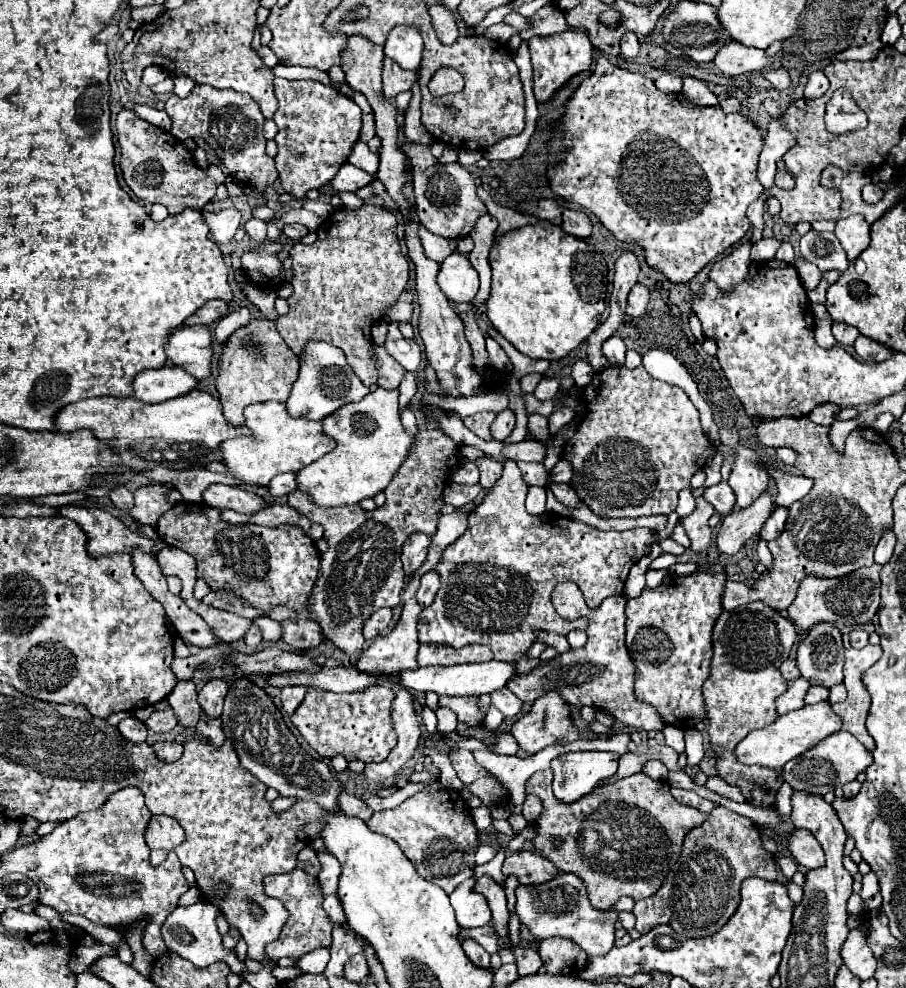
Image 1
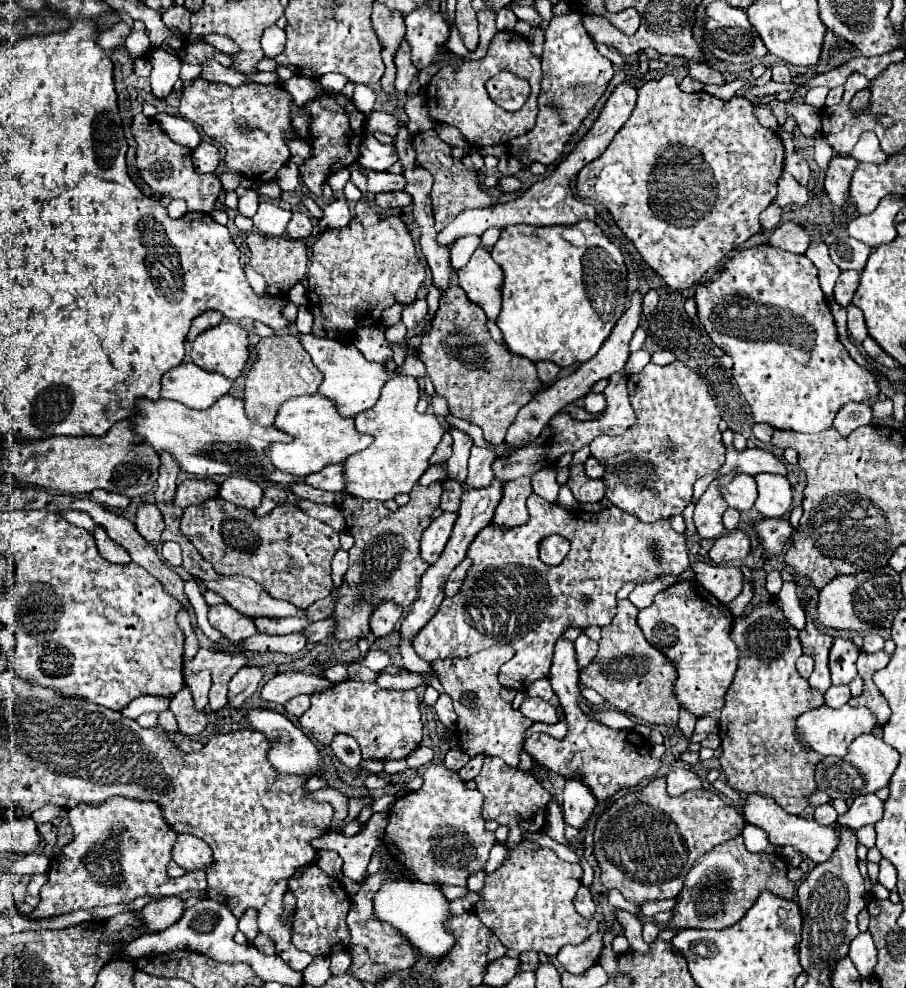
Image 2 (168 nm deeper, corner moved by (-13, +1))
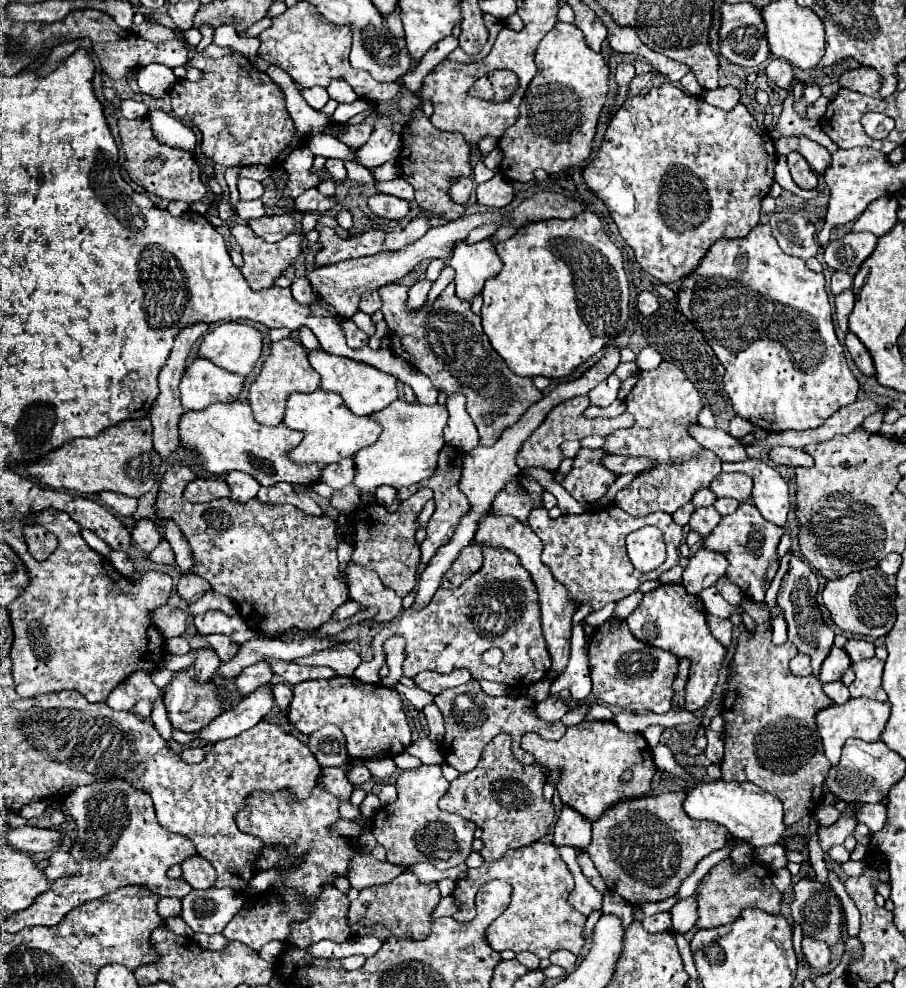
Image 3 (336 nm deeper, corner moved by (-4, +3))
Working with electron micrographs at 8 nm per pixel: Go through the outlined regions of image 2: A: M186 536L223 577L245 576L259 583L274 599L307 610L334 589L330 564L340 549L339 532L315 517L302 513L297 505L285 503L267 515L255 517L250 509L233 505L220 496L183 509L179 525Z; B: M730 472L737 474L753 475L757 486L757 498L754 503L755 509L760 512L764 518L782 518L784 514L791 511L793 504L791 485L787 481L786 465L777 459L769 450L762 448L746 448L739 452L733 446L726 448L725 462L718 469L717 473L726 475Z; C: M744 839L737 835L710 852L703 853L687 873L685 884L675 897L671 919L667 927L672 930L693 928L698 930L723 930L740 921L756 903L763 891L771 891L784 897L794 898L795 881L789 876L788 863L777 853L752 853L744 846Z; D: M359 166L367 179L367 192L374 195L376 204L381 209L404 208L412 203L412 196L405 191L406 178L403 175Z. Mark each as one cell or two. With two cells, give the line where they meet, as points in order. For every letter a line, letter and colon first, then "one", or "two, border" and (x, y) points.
A: one
B: two, border (754, 476), (763, 471), (786, 476)
C: one
D: two, border (404, 190), (377, 192), (374, 195)

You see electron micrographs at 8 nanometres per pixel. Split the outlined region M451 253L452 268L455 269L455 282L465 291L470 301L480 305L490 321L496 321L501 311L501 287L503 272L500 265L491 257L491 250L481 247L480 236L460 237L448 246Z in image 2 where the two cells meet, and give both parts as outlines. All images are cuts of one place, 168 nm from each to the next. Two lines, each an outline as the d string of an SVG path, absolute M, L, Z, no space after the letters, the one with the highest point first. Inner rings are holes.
M474 235L460 237L460 239L456 239L454 243L448 246L451 253L452 268L455 269L456 273L468 264L470 256L478 246L481 246L480 236Z
M478 246L472 253L468 264L457 271L455 282L465 291L470 301L480 305L490 321L496 321L501 311L501 287L503 283L503 272L500 265L491 257L491 250Z

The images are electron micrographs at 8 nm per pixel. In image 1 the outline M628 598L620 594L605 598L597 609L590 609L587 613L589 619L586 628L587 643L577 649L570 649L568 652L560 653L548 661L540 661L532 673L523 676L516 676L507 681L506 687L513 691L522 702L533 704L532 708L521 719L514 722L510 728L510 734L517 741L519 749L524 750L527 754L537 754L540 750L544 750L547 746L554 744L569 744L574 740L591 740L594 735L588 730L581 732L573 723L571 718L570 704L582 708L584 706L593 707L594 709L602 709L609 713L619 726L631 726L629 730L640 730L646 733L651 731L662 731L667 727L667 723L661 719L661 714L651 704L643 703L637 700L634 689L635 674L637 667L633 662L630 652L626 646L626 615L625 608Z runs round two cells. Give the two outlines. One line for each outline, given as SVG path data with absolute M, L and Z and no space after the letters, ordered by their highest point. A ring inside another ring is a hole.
M620 594L605 598L597 609L590 609L586 628L587 643L577 649L560 653L548 661L540 661L532 673L516 676L507 681L506 687L513 691L522 702L534 704L550 690L557 690L568 704L582 708L584 706L602 709L609 713L619 726L631 726L629 730L640 730L646 733L662 731L667 723L651 704L637 700L634 689L637 667L626 646L626 615L625 608L628 598Z
M550 690L537 698L529 712L514 722L513 727L510 728L510 734L517 741L519 749L529 755L537 754L540 750L554 744L565 745L574 742L574 740L591 740L594 737L588 730L581 732L575 726L573 718L571 718L570 704L562 698L557 690Z

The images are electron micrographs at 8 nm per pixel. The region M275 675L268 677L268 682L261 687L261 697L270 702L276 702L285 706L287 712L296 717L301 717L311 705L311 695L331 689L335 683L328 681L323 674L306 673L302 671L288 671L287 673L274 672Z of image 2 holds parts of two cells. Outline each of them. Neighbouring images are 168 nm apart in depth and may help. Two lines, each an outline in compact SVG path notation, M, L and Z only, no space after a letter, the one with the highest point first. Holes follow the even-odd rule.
M278 671L274 672L275 675L272 677L268 677L268 682L261 687L261 697L264 700L268 700L270 702L276 702L285 706L286 702L290 701L292 697L296 697L296 695L308 694L312 695L313 693L321 693L327 691L327 689L331 689L335 683L332 681L328 681L323 674L314 673L306 673L302 671L288 671L287 673L280 673Z
M302 694L292 697L290 701L286 702L285 708L289 714L300 718L301 715L303 715L303 713L310 707L310 705L311 696L308 694Z

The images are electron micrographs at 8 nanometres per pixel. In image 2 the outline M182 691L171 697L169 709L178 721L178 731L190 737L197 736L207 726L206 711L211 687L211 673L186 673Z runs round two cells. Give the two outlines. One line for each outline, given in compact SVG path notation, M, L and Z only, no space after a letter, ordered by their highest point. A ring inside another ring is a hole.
M202 670L199 673L186 673L184 682L190 694L192 694L194 707L197 710L207 710L208 693L211 687L211 673L208 670Z
M186 686L171 697L169 709L174 713L178 731L183 735L197 736L207 726L206 711L195 709L192 694Z

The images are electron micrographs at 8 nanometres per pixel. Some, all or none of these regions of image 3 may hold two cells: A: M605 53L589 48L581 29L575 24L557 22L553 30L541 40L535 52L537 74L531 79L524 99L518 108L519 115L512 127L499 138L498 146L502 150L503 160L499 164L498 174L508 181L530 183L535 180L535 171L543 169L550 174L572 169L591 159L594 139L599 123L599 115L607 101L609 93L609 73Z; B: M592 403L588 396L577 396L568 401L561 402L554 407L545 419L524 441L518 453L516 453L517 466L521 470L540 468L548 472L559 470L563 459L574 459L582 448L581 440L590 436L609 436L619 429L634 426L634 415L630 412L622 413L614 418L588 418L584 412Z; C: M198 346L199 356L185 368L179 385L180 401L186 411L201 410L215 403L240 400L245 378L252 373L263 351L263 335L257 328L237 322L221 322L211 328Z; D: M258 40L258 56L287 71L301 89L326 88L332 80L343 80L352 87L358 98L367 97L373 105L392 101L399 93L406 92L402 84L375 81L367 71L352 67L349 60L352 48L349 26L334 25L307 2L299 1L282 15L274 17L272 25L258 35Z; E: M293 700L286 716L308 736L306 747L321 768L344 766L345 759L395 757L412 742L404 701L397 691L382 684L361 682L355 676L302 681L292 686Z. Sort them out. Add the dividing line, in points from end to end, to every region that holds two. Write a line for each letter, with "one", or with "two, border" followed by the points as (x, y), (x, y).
A: one
B: two, border (580, 440), (569, 439), (561, 444), (561, 452), (565, 457)
C: two, border (199, 356), (208, 358), (218, 366), (240, 374), (244, 378)
D: one
E: two, border (308, 736), (324, 724), (332, 723), (342, 732), (348, 755)

